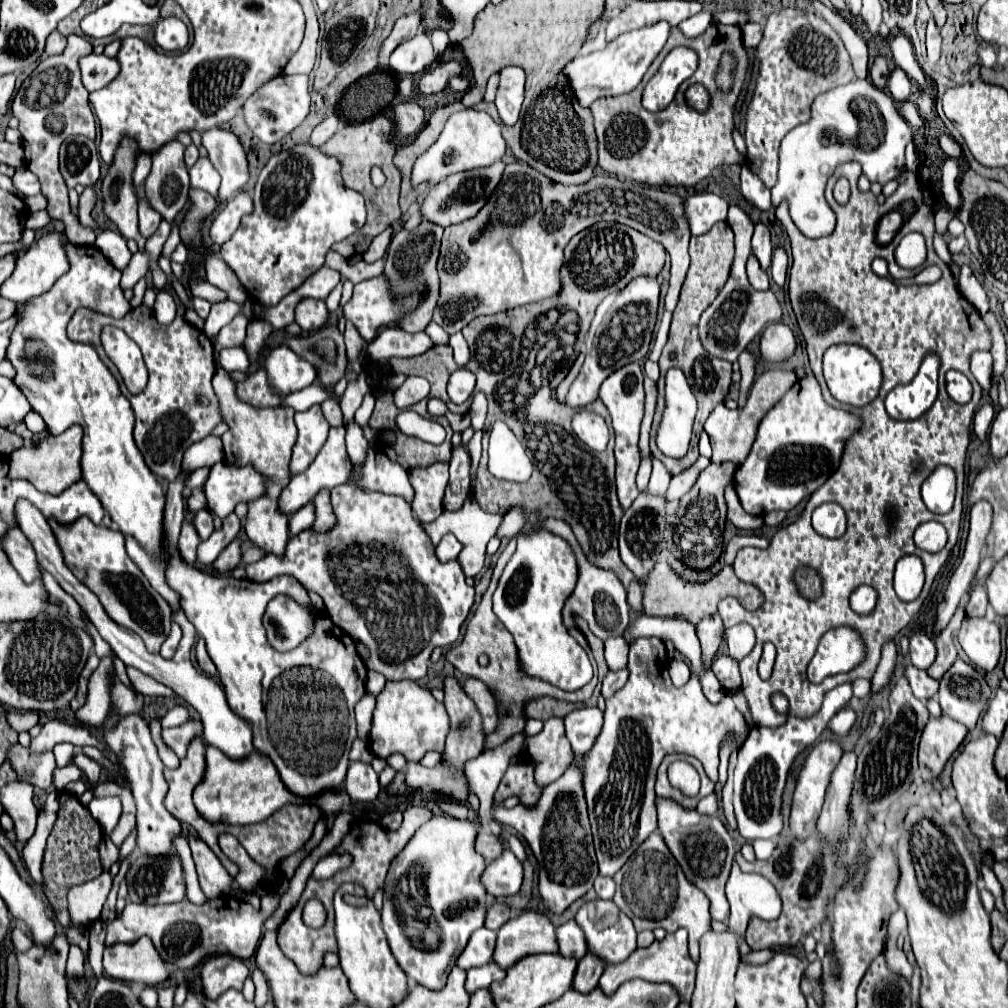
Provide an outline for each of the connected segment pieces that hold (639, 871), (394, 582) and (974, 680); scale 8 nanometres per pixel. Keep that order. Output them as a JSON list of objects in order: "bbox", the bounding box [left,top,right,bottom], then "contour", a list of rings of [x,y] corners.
[{"bbox":[614,832,710,962],"contour":[[[652,832],[644,844],[630,856],[630,860],[614,874],[616,894],[614,904],[634,922],[636,932],[664,928],[666,932],[676,932],[678,928],[686,928],[690,934],[690,958],[698,962],[698,940],[702,934],[710,932],[710,906],[704,892],[700,892],[694,884],[690,884],[664,846],[664,838],[660,832]]]},{"bbox":[246,484,474,680],"contour":[[[356,484],[332,488],[332,506],[338,518],[336,528],[318,534],[304,530],[288,540],[286,556],[266,556],[246,566],[246,574],[254,582],[268,582],[280,574],[294,576],[304,588],[324,598],[326,612],[344,632],[360,640],[368,650],[368,670],[380,672],[386,680],[420,680],[426,676],[430,654],[436,646],[446,648],[456,642],[460,626],[474,604],[474,588],[464,582],[464,572],[456,560],[440,564],[434,546],[412,514],[410,504],[398,496],[364,492]]]},{"bbox":[938,658,990,730],"contour":[[[956,658],[940,680],[938,700],[942,712],[954,720],[960,720],[968,730],[976,726],[980,714],[988,706],[988,698],[990,686],[984,676],[960,658]]]}]

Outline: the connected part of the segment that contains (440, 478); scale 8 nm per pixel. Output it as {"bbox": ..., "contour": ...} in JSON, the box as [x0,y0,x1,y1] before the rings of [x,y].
{"bbox":[410,462,448,522],"contour":[[[448,462],[410,470],[410,482],[416,492],[412,502],[414,514],[424,522],[436,520],[444,510],[442,498],[448,484]]]}

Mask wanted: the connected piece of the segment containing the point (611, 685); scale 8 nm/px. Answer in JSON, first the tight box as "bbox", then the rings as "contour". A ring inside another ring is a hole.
{"bbox":[604,668,628,698],"contour":[[[624,668],[624,670],[618,670],[618,672],[608,672],[606,674],[606,678],[604,678],[604,698],[608,698],[608,696],[612,696],[616,690],[620,690],[624,684],[626,684],[626,680],[628,680],[628,670]]]}

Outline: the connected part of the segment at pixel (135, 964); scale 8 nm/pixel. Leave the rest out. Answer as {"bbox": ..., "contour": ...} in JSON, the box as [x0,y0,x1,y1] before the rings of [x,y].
{"bbox":[104,936,168,986],"contour":[[[144,936],[134,944],[114,944],[114,946],[106,946],[104,948],[104,970],[110,978],[116,980],[124,980],[124,982],[138,982],[138,984],[146,984],[146,986],[156,986],[160,982],[164,982],[168,978],[164,960],[156,954],[154,944]]]}

